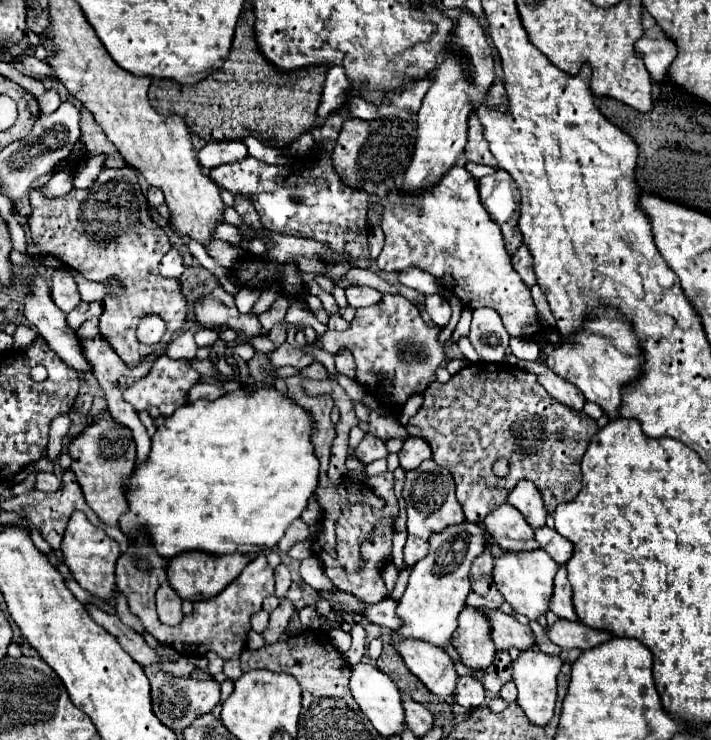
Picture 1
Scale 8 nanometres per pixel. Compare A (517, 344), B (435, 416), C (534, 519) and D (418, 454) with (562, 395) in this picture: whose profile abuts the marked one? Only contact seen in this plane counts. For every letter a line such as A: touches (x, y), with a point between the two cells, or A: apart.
A: touches (529, 360)
B: touches (546, 390)
C: apart
D: apart

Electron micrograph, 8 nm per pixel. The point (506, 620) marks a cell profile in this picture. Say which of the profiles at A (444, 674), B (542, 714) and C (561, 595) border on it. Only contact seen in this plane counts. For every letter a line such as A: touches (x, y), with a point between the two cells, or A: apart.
A: apart
B: touches (529, 648)
C: apart

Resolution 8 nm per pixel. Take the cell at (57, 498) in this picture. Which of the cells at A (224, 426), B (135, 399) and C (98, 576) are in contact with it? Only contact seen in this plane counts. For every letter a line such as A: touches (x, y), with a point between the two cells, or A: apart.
A: touches (124, 532)
B: apart
C: touches (94, 525)

